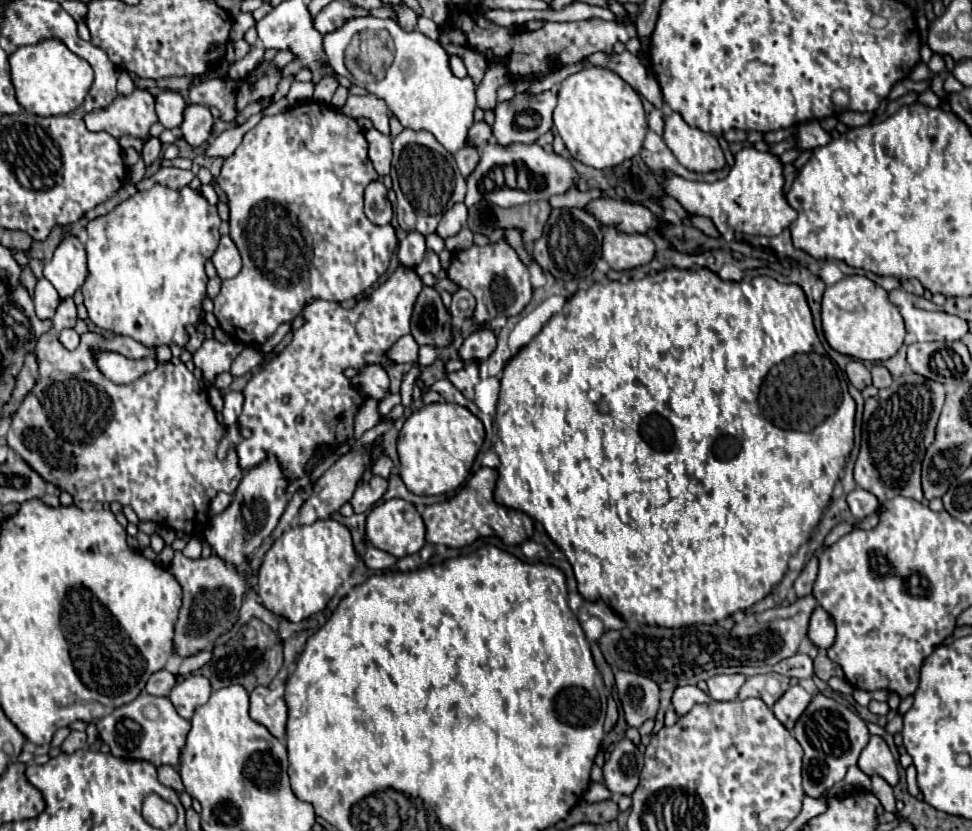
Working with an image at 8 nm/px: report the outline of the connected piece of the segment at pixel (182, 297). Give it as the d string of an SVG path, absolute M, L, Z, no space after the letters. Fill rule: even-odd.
M154 185L148 191L138 191L108 215L92 219L86 227L90 275L82 287L90 321L96 327L108 329L116 335L132 337L148 349L158 349L160 345L178 345L184 349L188 343L186 325L204 321L202 301L206 299L208 283L204 263L212 257L220 243L218 229L218 211L216 207L208 205L200 191L194 191L190 187L170 189L166 185Z

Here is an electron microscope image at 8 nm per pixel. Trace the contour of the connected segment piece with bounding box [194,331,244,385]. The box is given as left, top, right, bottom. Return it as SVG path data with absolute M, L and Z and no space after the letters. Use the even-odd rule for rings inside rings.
M212 331L206 333L206 341L202 343L202 347L194 353L194 365L198 369L202 369L206 385L210 385L210 381L224 371L230 371L232 361L242 353L244 345L240 341L228 341L228 343L220 343L214 339Z

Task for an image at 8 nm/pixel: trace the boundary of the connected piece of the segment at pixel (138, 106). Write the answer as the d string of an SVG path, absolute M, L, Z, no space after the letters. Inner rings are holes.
M136 89L130 97L118 95L108 111L92 111L92 115L84 115L84 123L88 131L104 131L114 139L124 135L144 137L156 123L154 105L156 99L152 93Z

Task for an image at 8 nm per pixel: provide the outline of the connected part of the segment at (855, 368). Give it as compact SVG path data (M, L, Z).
M850 361L848 367L846 367L846 375L850 379L850 383L862 391L864 387L872 385L872 375L870 375L870 369L862 363L862 361Z

